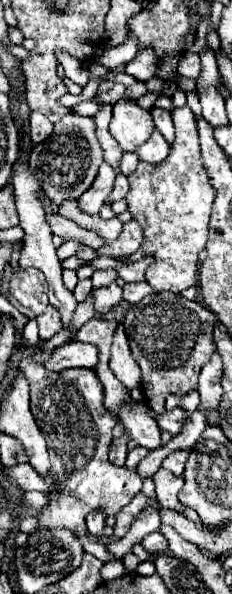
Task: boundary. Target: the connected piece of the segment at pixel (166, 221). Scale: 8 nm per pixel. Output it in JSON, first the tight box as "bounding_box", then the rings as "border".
{"bounding_box":[126,106,214,290],"border":[[[188,106],[172,112],[176,140],[170,156],[160,164],[140,162],[134,174],[128,176],[130,192],[126,196],[128,212],[144,230],[142,250],[152,258],[146,270],[146,282],[156,290],[182,290],[198,282],[198,254],[208,238],[208,218],[214,202],[214,188],[208,184],[206,170],[200,160],[196,118]]]}

